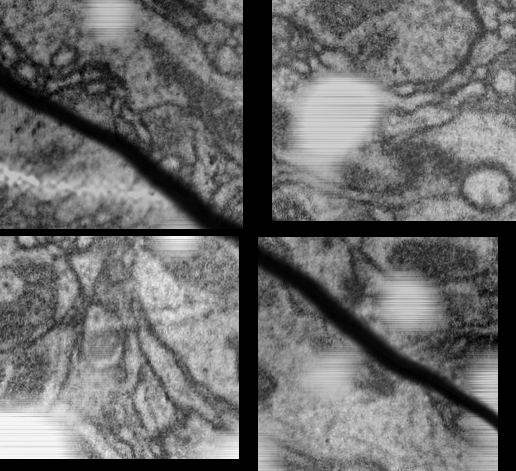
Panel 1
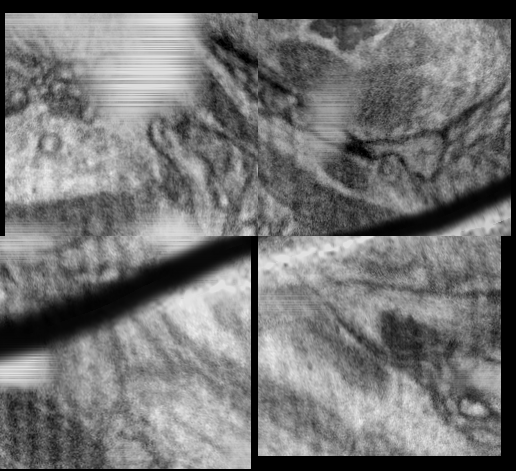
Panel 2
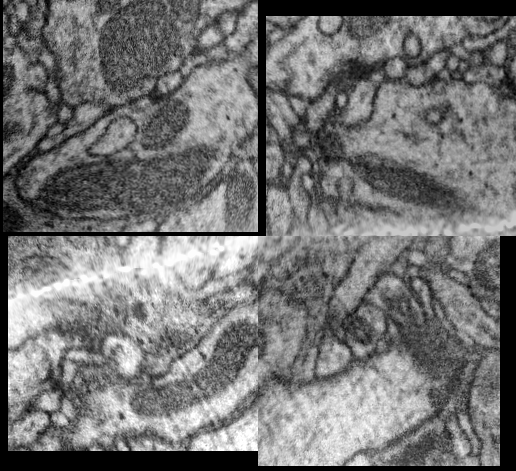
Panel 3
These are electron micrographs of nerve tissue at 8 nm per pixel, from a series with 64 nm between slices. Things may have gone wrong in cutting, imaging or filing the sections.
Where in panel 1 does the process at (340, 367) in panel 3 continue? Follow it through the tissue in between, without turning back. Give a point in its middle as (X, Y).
(157, 413)

